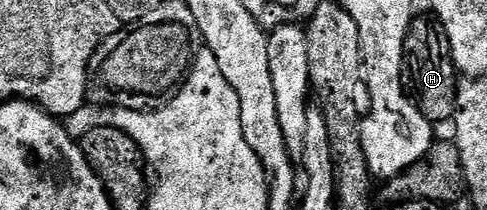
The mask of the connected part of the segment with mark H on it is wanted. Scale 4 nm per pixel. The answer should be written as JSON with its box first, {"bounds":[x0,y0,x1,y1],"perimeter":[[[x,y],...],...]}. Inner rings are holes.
{"bounds":[403,16,459,123],"perimeter":[[[417,16],[409,24],[405,37],[405,65],[403,85],[419,112],[428,122],[448,123],[457,110],[457,84],[459,71],[453,63],[451,44],[447,40],[445,25],[435,16]]]}

